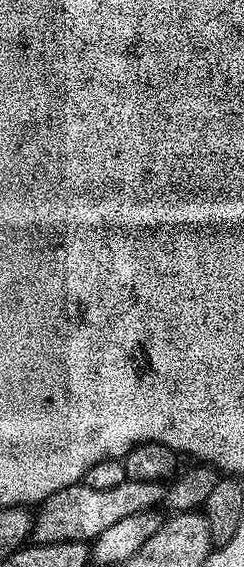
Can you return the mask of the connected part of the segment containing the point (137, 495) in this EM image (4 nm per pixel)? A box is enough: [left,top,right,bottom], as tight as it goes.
[33,479,167,545]

